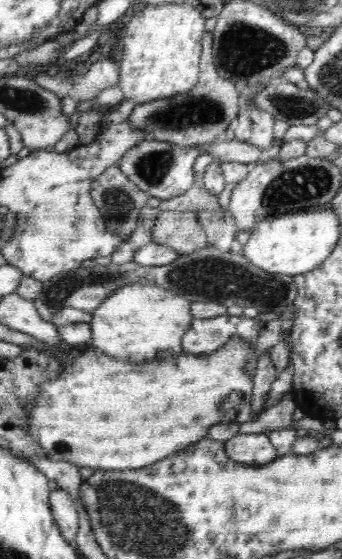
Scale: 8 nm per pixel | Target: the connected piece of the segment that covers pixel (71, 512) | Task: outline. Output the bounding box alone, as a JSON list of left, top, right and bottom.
[49,489,79,543]

